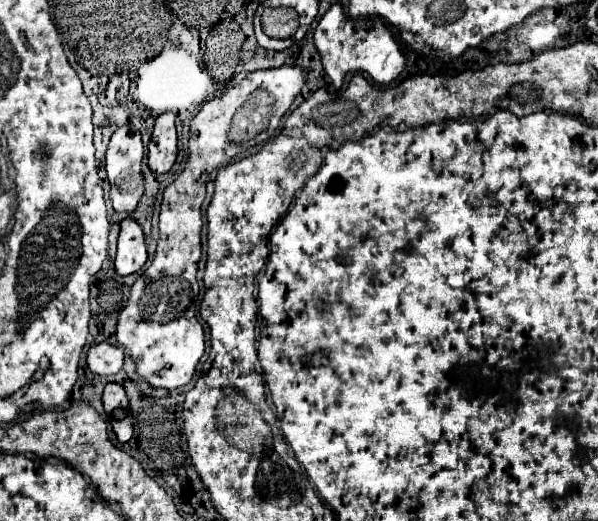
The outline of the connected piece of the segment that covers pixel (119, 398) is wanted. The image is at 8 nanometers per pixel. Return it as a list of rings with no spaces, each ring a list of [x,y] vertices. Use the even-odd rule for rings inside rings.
[[[108,383],[104,387],[104,395],[102,395],[102,403],[106,413],[112,413],[116,407],[128,407],[128,397],[122,385],[118,383]]]

